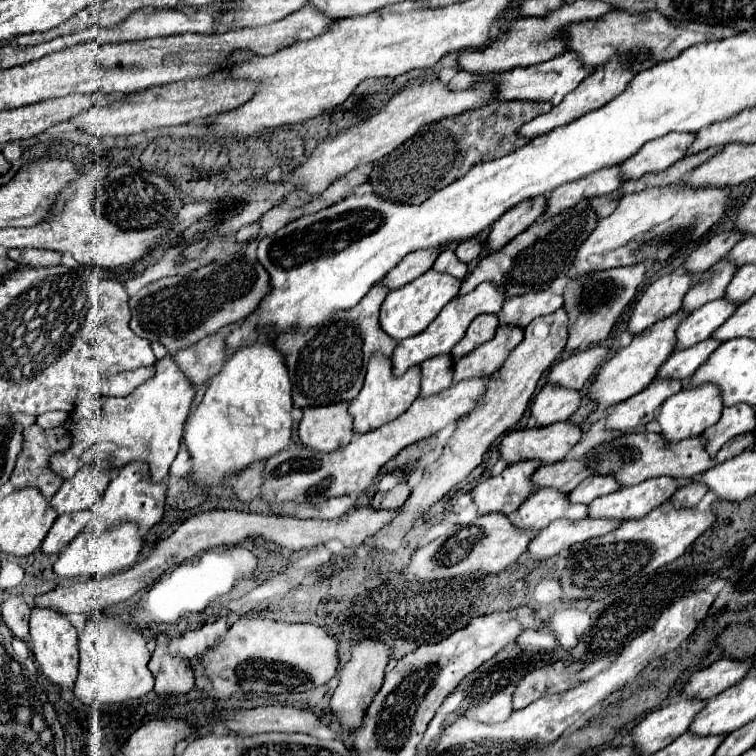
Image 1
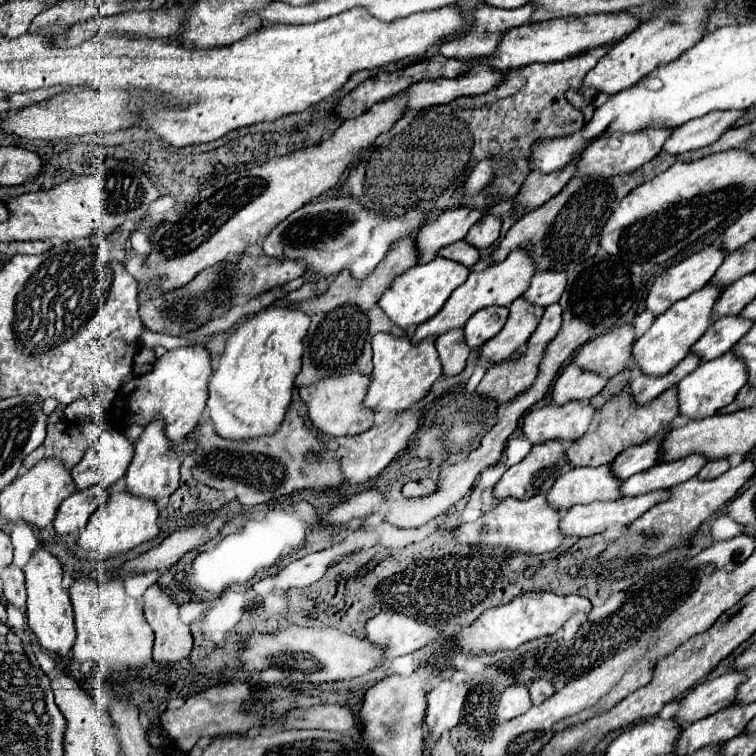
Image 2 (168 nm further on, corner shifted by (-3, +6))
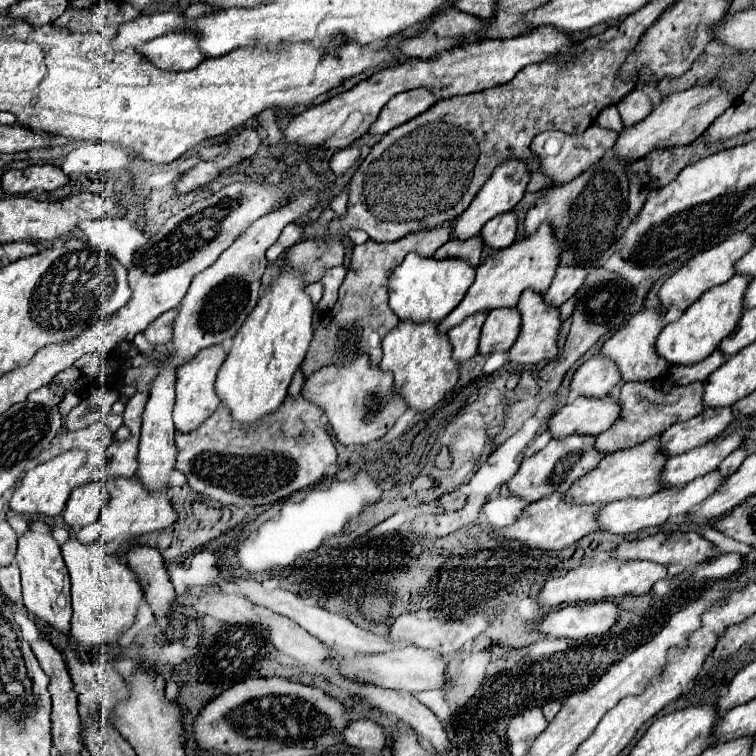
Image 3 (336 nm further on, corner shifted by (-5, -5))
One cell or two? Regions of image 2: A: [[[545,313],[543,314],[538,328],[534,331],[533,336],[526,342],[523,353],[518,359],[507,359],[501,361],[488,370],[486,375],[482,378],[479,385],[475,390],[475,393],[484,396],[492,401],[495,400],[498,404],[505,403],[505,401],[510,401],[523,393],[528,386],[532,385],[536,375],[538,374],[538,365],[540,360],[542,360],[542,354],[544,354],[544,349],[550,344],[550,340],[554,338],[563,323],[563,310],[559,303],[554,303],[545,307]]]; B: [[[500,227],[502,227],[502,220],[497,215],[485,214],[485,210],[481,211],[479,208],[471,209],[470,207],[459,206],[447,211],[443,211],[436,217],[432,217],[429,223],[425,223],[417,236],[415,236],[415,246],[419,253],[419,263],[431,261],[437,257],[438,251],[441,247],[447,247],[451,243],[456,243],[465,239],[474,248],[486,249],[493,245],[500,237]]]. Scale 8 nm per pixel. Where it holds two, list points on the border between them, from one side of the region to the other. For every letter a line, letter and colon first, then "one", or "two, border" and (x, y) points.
A: one
B: two, border (485, 214), (467, 231), (465, 238)

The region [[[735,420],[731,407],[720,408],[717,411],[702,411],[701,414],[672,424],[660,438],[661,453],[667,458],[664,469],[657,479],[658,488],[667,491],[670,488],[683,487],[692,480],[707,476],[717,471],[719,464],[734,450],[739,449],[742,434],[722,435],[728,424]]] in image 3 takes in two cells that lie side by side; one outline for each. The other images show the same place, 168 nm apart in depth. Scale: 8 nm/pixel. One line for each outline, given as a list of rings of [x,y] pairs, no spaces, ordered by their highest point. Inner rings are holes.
[[[731,407],[720,408],[717,411],[702,411],[690,420],[672,424],[661,435],[658,447],[667,459],[672,459],[719,438],[728,424],[734,420]]]
[[[742,434],[722,435],[703,446],[692,448],[683,455],[667,459],[664,469],[657,479],[658,488],[667,491],[670,488],[683,487],[692,480],[717,471],[719,464],[734,450],[739,449]]]

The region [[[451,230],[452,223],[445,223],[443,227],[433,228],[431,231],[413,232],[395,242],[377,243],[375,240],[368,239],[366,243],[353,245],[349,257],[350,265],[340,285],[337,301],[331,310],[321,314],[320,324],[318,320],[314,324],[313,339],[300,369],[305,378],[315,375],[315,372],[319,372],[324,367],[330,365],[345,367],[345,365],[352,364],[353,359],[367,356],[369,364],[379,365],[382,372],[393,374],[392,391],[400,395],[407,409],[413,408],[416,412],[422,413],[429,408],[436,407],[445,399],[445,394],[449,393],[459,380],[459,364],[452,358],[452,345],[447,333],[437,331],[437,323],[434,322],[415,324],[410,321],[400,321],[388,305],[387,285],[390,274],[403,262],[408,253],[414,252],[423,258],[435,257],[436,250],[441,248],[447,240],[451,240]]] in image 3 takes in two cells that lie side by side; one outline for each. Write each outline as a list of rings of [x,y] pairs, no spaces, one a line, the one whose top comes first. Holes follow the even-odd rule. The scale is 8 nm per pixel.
[[[445,223],[443,227],[413,232],[395,242],[377,243],[368,239],[366,243],[353,245],[350,265],[340,285],[337,301],[331,310],[321,314],[320,324],[318,320],[314,324],[313,339],[300,369],[305,378],[330,365],[345,367],[360,356],[367,356],[369,364],[373,366],[380,365],[383,356],[382,340],[400,323],[388,305],[387,285],[390,274],[408,253],[414,252],[423,258],[435,257],[436,250],[451,240],[451,230],[452,223]]]
[[[400,321],[382,340],[381,348],[383,356],[379,367],[382,372],[393,374],[392,391],[400,395],[407,409],[422,413],[436,407],[459,380],[459,364],[452,358],[452,345],[447,333],[437,331],[437,323]]]

